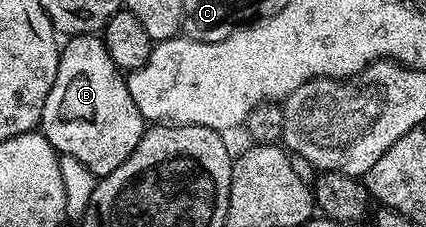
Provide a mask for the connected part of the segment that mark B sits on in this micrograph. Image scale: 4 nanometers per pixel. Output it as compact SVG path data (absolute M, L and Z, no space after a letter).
M74 35L70 41L61 46L59 70L56 71L56 83L44 102L40 131L48 139L48 143L60 155L72 155L72 159L80 159L88 171L92 171L95 178L107 177L140 143L144 132L144 118L136 107L132 95L126 86L126 77L123 70L112 63L106 50L106 42L98 35Z

